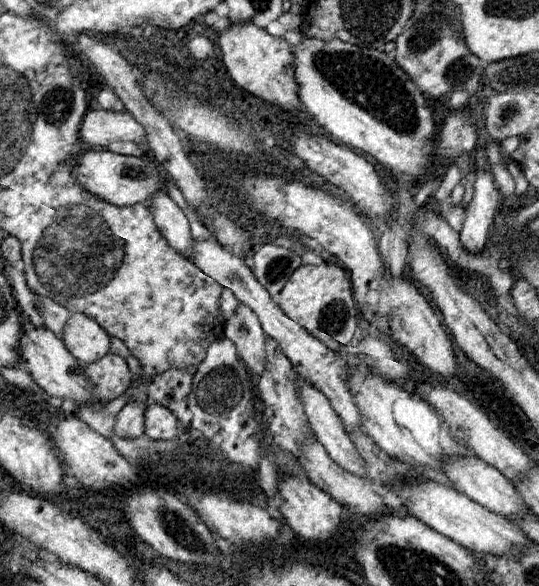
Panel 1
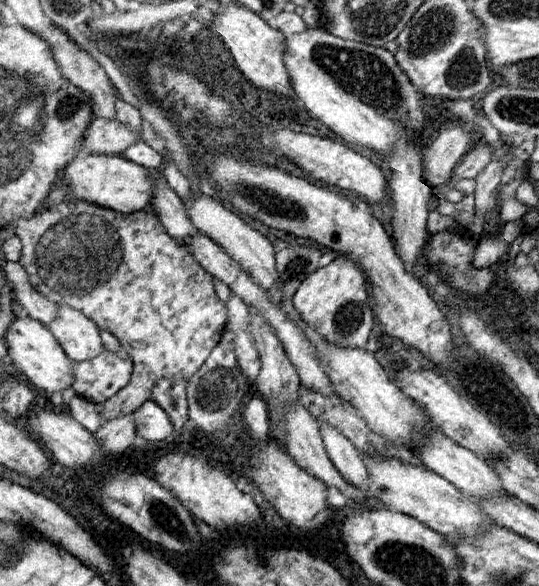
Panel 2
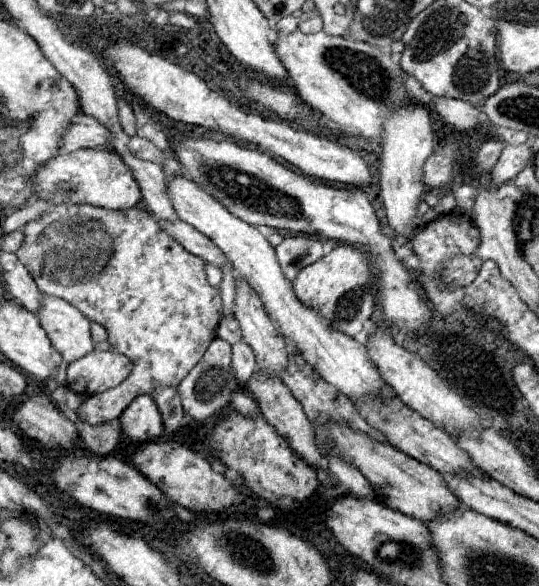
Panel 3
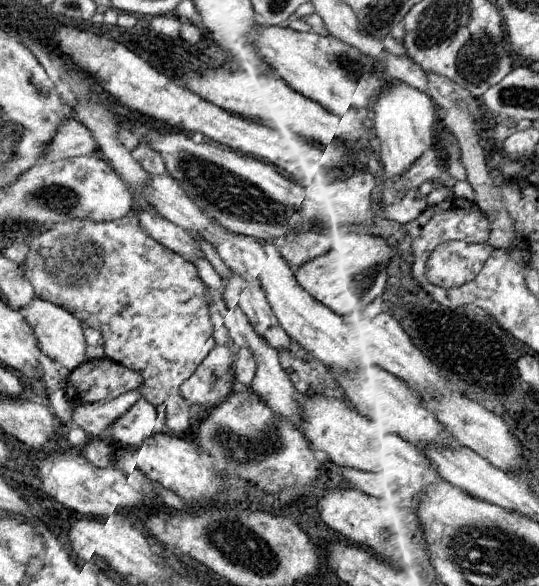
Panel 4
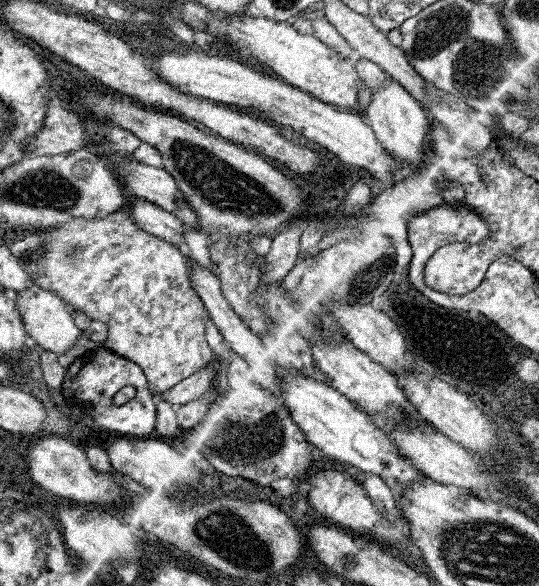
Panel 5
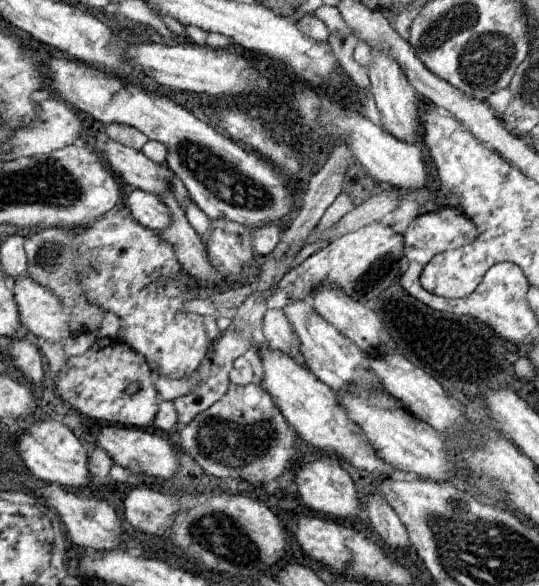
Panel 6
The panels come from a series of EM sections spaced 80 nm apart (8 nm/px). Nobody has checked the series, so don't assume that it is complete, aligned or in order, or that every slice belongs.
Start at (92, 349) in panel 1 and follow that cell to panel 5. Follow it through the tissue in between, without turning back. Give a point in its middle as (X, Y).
(46, 316)

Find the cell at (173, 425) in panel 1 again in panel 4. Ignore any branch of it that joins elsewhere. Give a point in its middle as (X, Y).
(140, 427)

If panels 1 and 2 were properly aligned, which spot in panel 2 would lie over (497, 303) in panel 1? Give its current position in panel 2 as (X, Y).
(509, 311)

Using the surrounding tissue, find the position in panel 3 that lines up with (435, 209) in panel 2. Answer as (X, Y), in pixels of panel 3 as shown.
(430, 205)

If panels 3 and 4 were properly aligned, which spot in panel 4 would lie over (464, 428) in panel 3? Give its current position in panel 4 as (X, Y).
(466, 419)

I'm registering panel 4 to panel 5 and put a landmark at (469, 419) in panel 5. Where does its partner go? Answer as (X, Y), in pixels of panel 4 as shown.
(468, 414)

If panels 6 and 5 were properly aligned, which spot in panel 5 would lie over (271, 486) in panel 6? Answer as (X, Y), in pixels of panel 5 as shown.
(274, 482)

